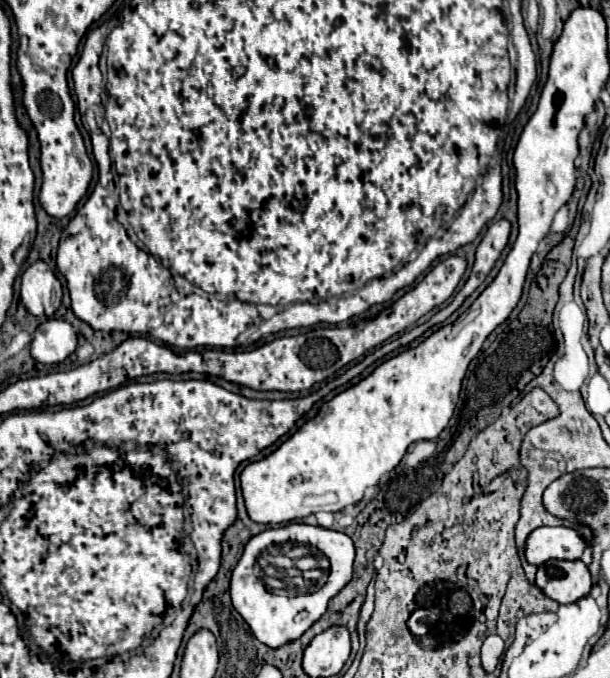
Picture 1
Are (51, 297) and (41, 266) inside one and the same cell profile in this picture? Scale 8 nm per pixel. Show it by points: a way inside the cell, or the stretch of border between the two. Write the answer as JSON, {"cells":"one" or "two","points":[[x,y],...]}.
{"cells":"one","points":[[41,281]]}

